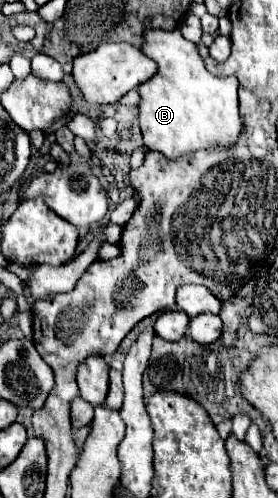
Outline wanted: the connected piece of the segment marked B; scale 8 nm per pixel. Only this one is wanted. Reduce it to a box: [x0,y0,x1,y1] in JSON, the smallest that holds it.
[138,19,240,159]

